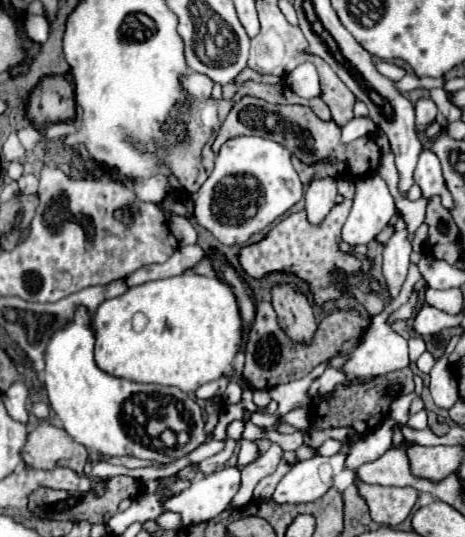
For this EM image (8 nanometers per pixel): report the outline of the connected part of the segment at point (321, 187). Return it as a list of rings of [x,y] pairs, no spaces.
[[[332,176],[312,178],[306,188],[306,212],[312,224],[318,224],[326,218],[326,214],[336,204],[338,182]]]

